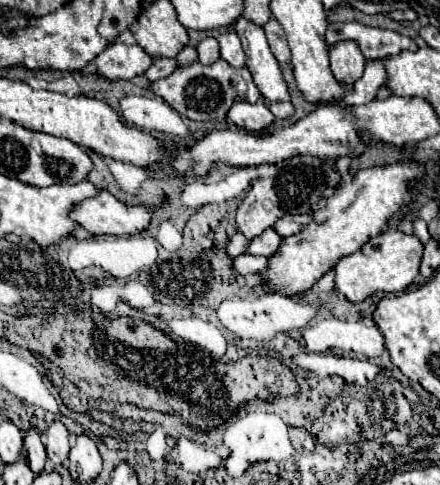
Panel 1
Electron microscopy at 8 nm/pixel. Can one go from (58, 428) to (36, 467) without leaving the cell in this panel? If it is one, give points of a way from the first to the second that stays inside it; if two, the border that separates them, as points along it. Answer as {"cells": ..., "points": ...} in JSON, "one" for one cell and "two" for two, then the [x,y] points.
{"cells":"two","points":[[42,434],[42,442],[43,445],[45,445],[45,451],[47,452],[49,463]]}

